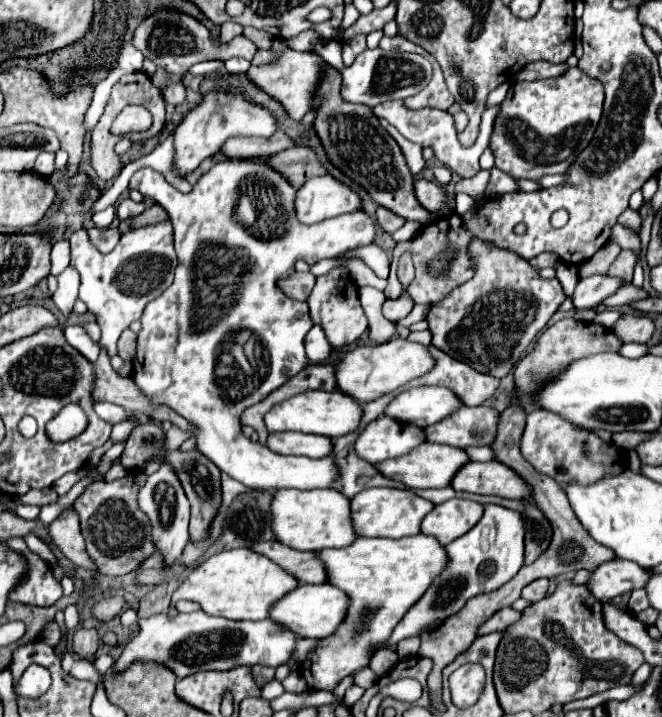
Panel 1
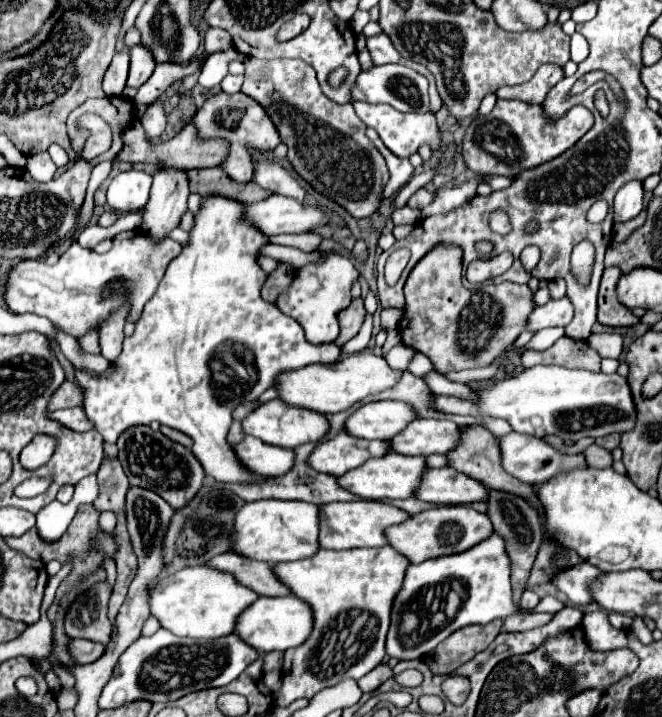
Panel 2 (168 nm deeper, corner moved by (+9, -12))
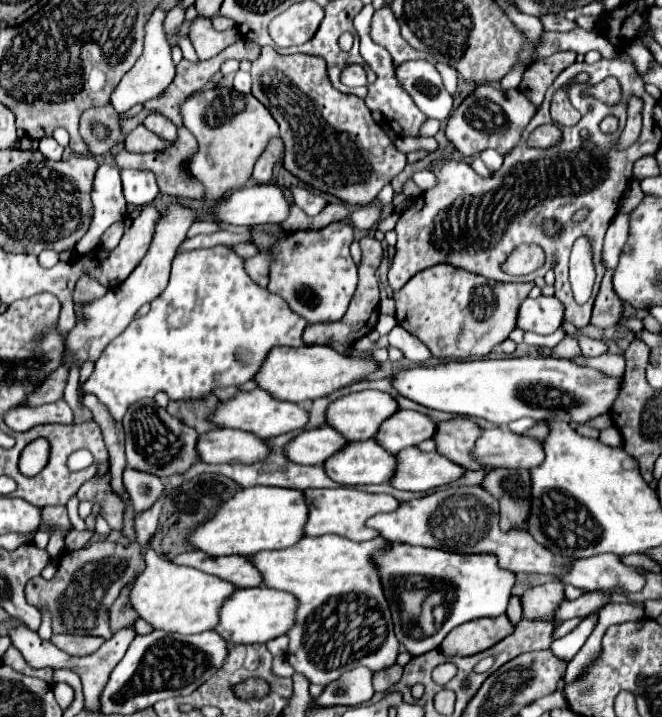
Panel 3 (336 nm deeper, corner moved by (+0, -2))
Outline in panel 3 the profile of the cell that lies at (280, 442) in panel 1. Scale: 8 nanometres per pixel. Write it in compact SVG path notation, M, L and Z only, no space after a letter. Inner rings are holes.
M224 428L198 436L198 454L200 462L206 464L254 464L268 458L270 446L252 432Z

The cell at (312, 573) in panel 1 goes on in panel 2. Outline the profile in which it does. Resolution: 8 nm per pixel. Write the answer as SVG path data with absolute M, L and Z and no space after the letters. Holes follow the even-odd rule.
M231 552L219 554L207 562L209 568L217 568L221 572L227 572L239 580L245 588L251 588L259 596L287 596L291 594L283 584L277 580L277 576L271 572L271 566L267 562L255 562Z

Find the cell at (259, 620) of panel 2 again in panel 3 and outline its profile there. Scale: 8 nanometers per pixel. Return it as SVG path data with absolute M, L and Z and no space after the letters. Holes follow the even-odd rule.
M268 586L240 588L236 594L232 594L232 598L228 598L228 602L224 602L224 610L220 610L220 626L216 626L216 632L230 644L264 644L284 636L296 624L296 610L298 600L288 592Z

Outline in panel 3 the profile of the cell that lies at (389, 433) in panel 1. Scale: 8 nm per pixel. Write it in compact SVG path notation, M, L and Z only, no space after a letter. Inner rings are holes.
M332 426L306 430L286 446L286 454L296 464L324 464L330 456L348 446L348 440Z

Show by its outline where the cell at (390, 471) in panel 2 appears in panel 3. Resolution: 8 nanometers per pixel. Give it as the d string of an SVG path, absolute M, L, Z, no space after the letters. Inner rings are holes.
M374 438L352 442L340 454L328 458L324 464L328 476L344 486L384 484L390 482L398 470L398 456L384 450Z

